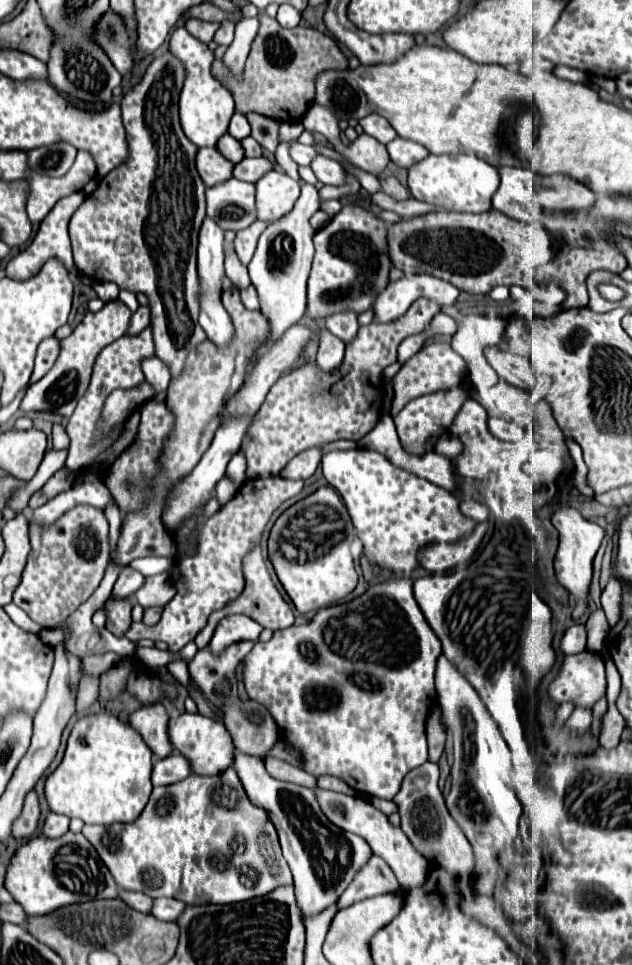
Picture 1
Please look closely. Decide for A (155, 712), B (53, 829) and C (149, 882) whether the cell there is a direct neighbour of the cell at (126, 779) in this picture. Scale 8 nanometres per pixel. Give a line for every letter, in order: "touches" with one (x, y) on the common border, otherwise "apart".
A: touches (142, 739)
B: touches (61, 814)
C: touches (123, 822)

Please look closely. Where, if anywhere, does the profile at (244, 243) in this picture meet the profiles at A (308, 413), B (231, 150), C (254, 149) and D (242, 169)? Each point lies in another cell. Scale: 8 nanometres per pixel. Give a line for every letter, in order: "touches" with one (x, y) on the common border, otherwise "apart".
A: apart
B: apart
C: apart
D: apart

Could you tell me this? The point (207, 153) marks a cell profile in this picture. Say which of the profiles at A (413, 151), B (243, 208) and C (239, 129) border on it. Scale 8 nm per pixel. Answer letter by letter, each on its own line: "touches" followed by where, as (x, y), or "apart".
A: apart
B: touches (219, 182)
C: apart

